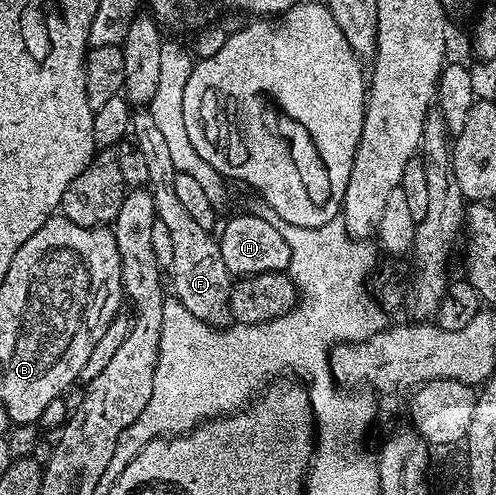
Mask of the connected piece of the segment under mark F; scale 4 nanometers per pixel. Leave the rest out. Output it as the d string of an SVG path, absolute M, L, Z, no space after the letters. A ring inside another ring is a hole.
M140 108L133 113L131 133L144 151L149 164L148 183L155 200L157 219L166 224L166 228L170 229L170 236L173 237L174 260L170 267L173 295L196 319L223 328L232 320L229 304L233 283L222 257L219 239L214 234L211 235L212 232L207 227L199 224L179 199L174 185L179 171L174 168L171 151L155 123L151 109Z

